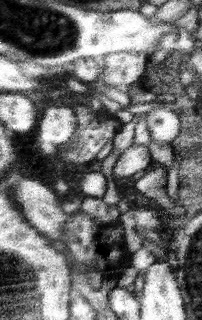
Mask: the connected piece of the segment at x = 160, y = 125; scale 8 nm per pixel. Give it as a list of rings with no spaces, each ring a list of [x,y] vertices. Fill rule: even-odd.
[[[170,106],[154,107],[147,112],[146,124],[155,144],[170,144],[180,132],[180,119]]]

